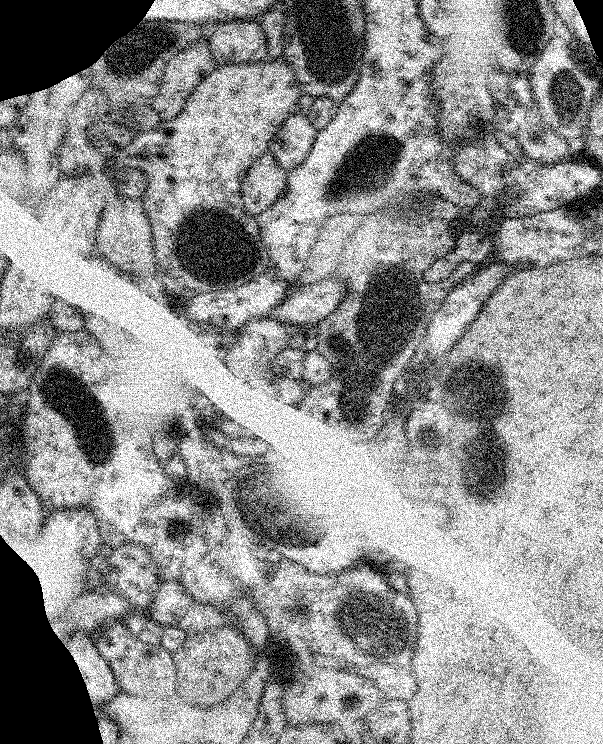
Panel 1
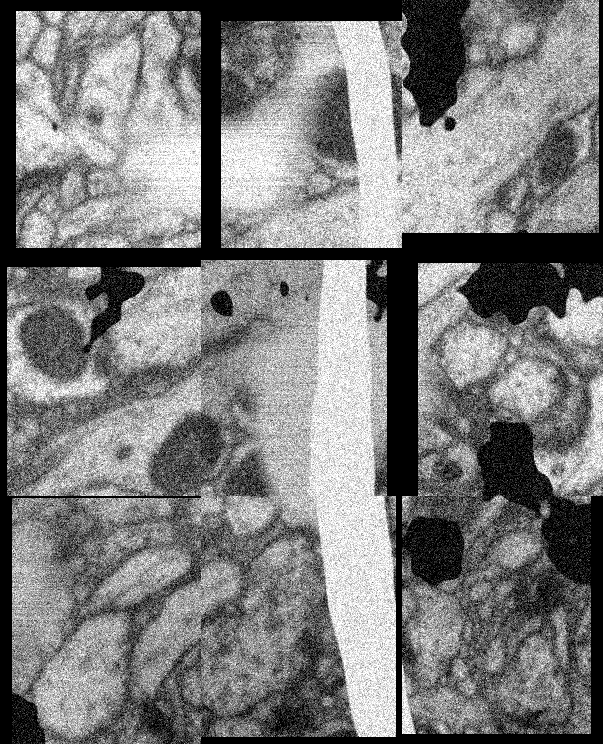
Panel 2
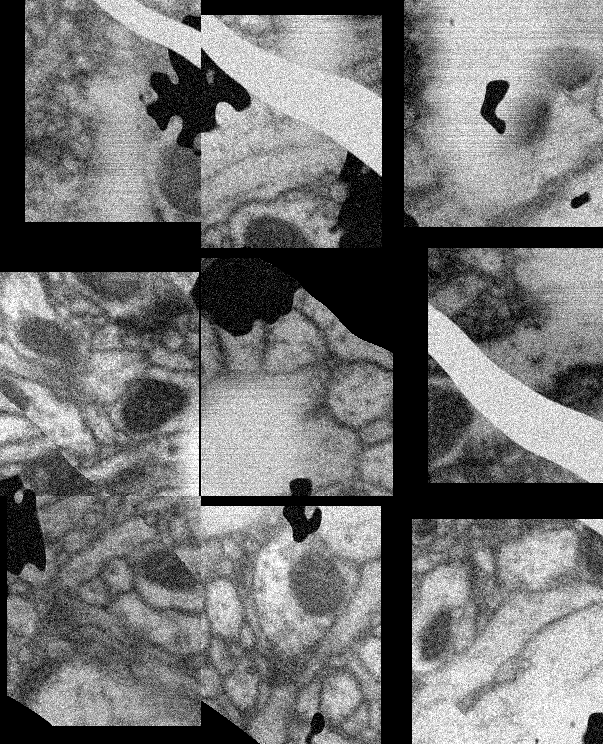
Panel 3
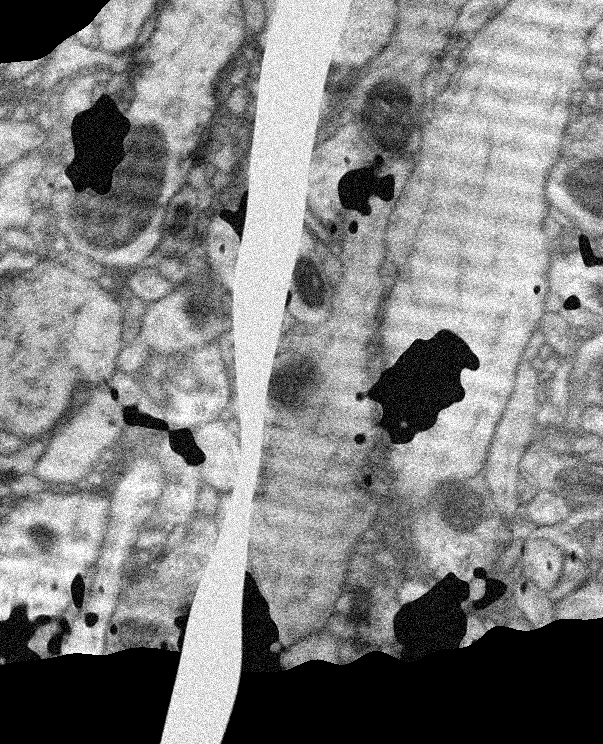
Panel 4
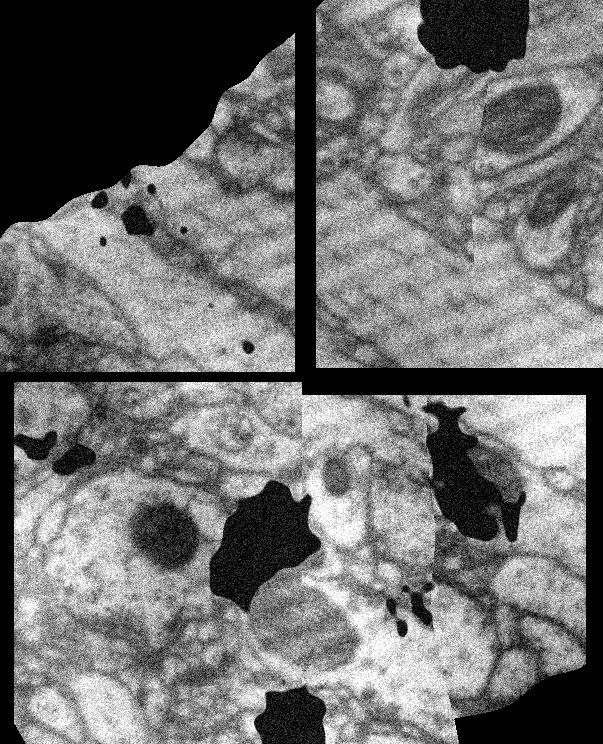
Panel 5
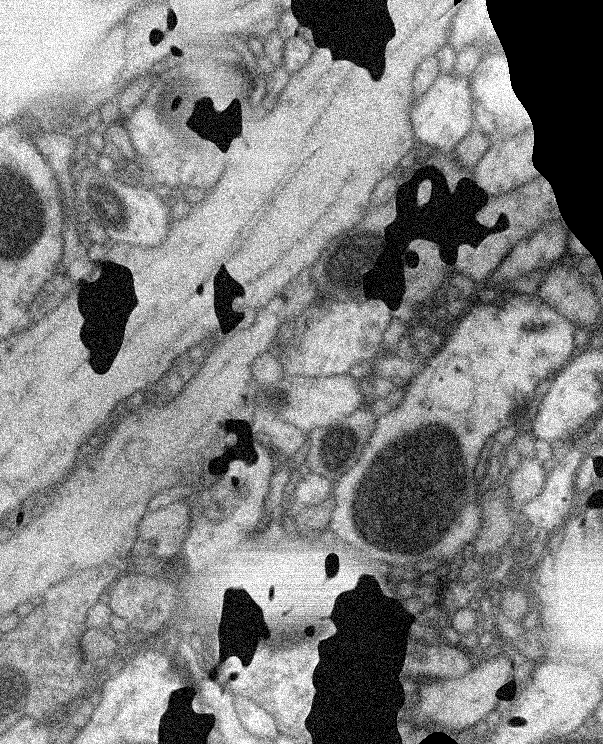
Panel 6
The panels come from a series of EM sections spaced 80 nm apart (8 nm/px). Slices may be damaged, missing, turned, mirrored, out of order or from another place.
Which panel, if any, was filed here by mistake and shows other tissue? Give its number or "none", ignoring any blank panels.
1

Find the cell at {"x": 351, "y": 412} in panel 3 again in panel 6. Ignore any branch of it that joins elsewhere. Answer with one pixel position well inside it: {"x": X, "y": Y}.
{"x": 512, "y": 163}

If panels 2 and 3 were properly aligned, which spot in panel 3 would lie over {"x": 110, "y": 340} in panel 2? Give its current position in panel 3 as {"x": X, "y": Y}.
{"x": 347, "y": 531}

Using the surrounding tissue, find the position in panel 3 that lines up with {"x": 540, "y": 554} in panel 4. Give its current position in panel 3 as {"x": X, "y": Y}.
{"x": 343, "y": 684}

